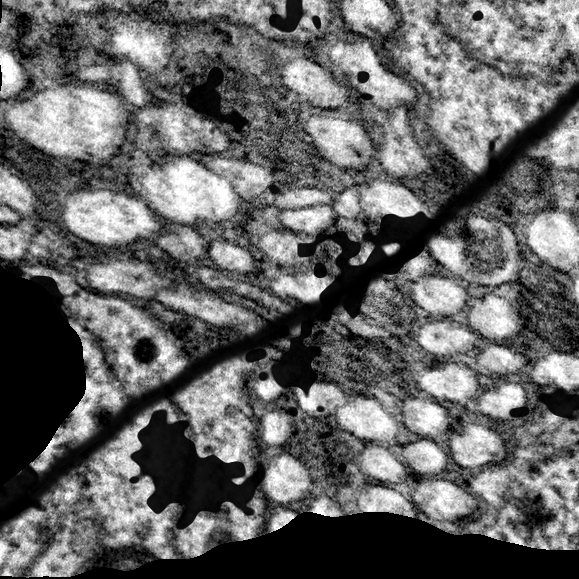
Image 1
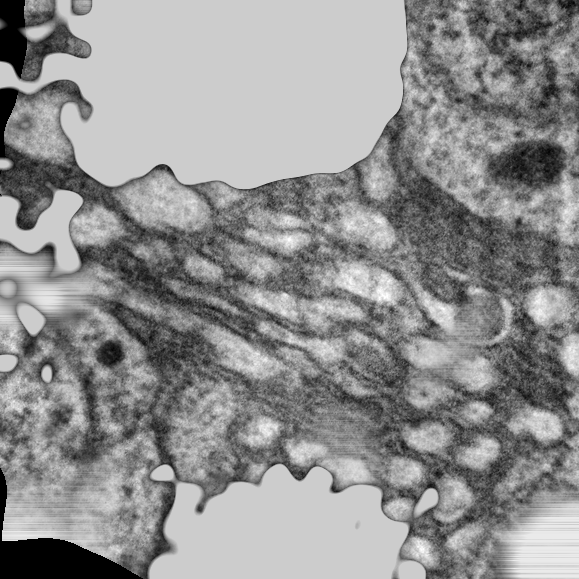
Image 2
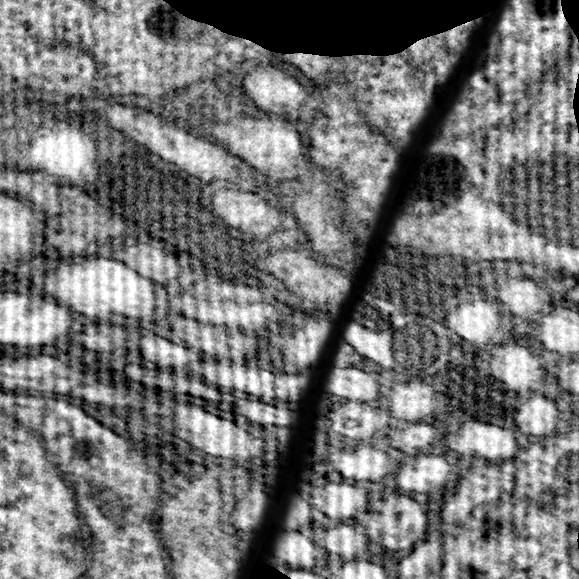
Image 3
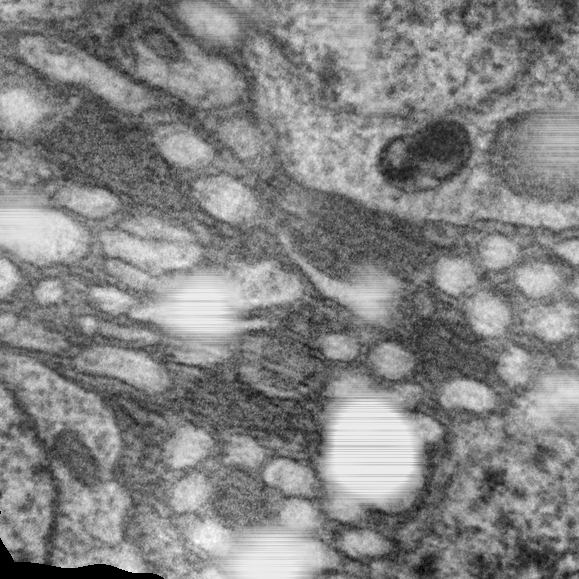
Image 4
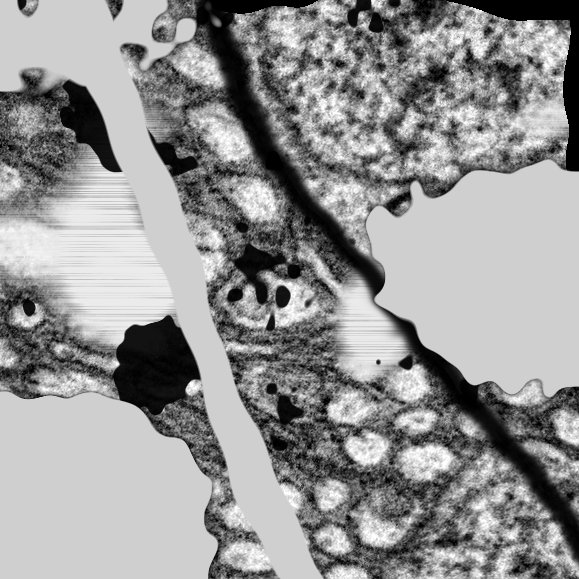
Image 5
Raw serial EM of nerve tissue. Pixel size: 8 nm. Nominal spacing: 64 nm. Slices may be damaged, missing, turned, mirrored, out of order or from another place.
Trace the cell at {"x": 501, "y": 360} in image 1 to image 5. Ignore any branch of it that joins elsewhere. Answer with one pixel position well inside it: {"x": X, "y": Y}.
{"x": 412, "y": 423}

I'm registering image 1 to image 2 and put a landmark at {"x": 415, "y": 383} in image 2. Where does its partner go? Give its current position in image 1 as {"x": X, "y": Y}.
{"x": 425, "y": 324}

